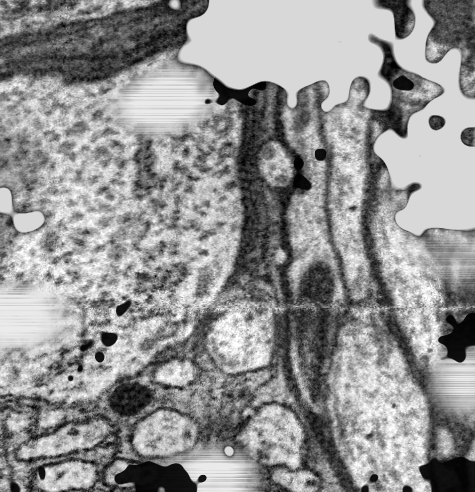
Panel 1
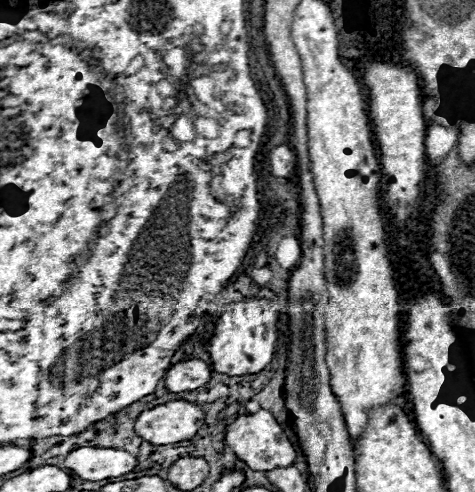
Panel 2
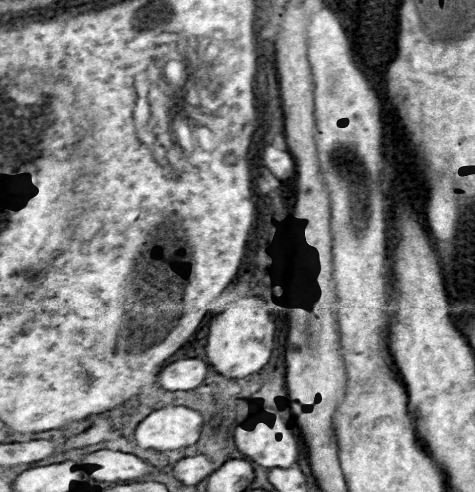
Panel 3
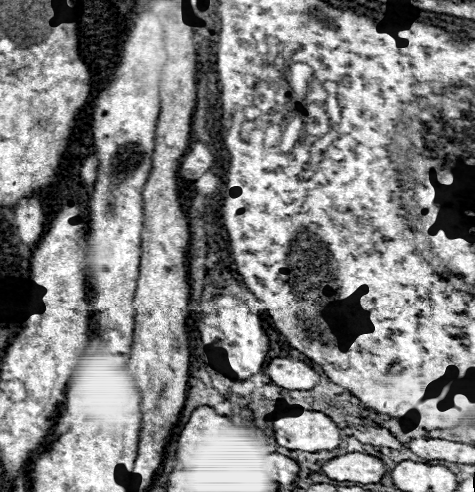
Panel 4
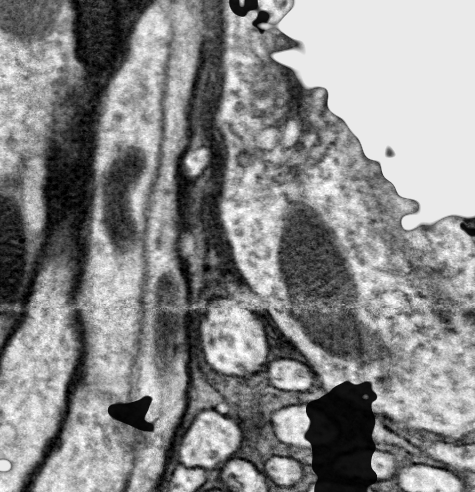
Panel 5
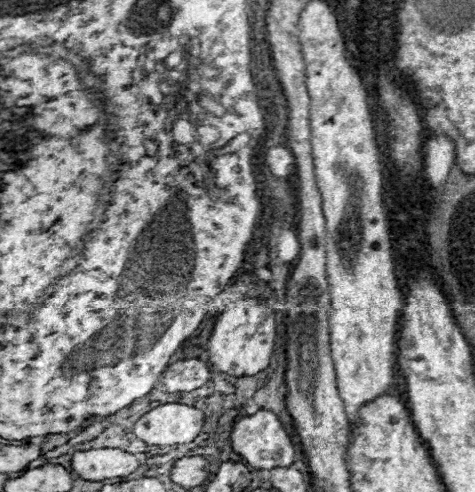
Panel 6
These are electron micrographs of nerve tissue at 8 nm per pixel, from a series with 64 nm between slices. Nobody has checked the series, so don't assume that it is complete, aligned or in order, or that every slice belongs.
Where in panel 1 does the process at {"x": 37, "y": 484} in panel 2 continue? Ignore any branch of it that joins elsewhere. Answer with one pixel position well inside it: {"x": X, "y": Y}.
{"x": 53, "y": 479}

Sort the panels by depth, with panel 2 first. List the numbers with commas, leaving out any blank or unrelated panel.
2, 6, 5, 3, 4, 1

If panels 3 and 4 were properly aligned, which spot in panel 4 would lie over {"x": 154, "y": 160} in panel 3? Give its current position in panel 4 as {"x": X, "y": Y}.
{"x": 320, "y": 160}

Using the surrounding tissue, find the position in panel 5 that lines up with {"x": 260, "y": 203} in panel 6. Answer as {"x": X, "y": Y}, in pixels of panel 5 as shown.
{"x": 214, "y": 203}

